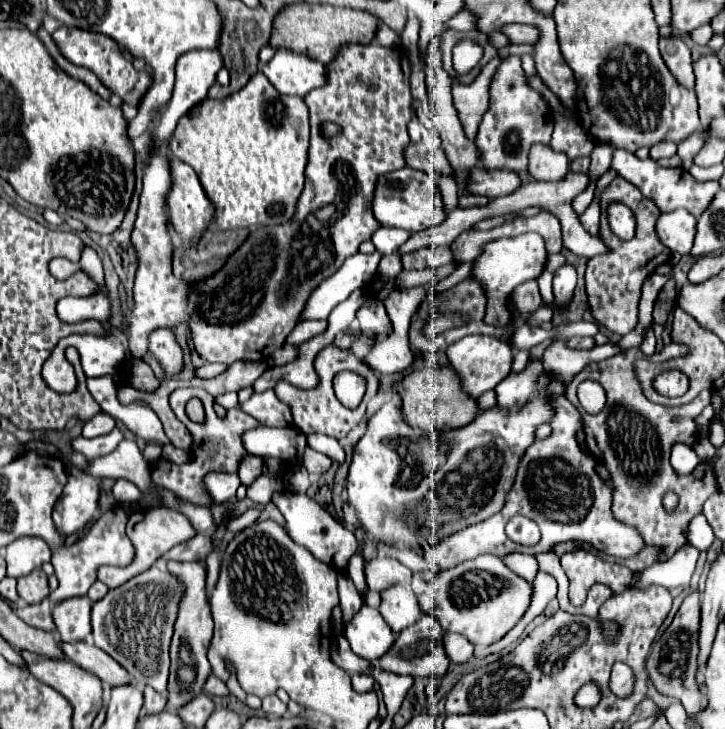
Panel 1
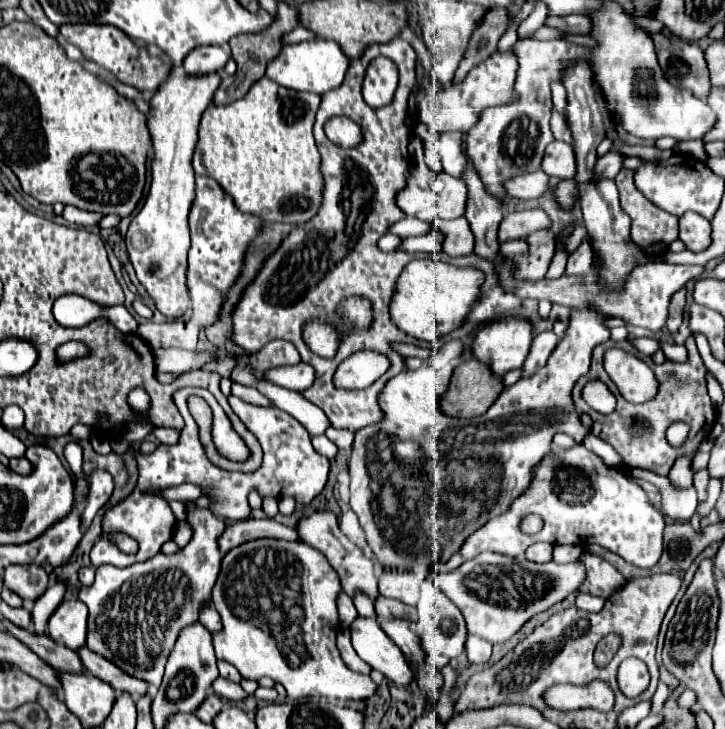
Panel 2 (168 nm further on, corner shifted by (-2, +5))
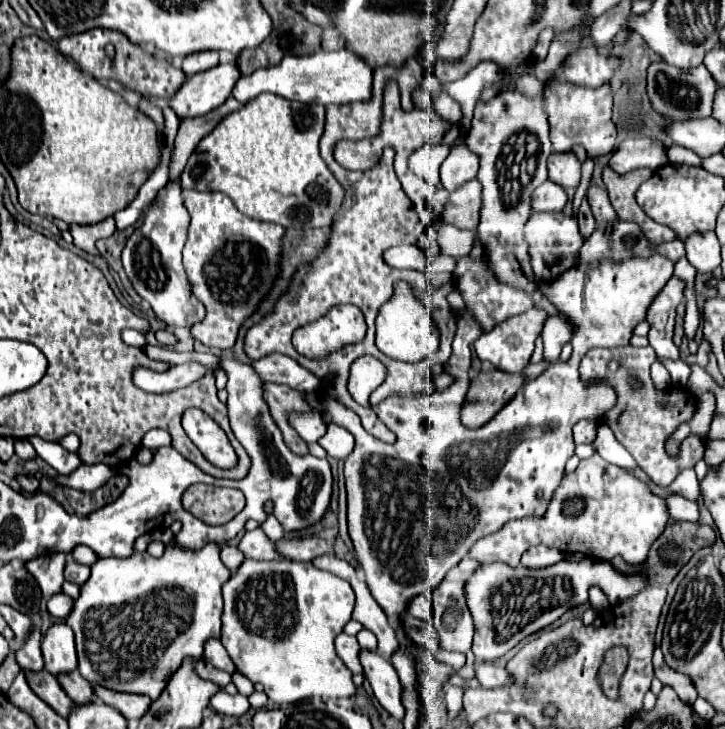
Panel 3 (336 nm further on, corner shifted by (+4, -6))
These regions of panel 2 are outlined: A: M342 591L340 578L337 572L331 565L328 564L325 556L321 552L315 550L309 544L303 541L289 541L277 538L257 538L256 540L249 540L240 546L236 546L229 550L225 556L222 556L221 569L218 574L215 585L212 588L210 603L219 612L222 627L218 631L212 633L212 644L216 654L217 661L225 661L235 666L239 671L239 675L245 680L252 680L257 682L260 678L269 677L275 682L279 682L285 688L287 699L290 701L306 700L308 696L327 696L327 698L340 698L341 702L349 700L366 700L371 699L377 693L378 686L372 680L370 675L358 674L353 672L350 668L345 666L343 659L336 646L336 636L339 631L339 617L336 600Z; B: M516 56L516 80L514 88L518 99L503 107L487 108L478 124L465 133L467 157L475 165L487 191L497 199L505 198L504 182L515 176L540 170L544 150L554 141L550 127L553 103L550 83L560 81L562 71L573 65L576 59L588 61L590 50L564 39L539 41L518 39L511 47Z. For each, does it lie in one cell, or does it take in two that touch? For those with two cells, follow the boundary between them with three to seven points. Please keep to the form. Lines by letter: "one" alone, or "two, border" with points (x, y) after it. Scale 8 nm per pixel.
A: one
B: one

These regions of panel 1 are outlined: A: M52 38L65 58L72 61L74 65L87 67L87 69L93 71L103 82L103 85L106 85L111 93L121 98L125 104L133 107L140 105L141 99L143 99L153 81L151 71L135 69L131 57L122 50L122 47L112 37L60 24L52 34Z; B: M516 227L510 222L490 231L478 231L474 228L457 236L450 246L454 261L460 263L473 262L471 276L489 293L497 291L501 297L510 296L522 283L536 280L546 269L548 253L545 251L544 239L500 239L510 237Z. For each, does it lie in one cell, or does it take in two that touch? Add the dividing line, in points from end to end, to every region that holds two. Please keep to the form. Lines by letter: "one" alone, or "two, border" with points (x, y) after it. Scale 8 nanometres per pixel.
A: one
B: two, border (499, 238), (487, 242), (473, 262)

